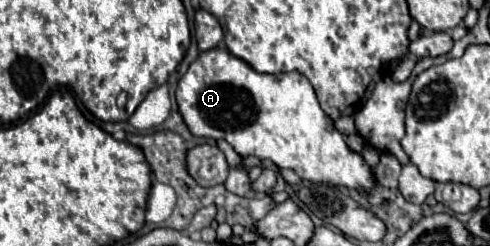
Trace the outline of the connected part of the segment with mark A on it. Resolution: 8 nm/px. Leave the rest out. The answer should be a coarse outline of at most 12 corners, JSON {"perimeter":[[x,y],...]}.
{"perimeter":[[226,47],[182,75],[190,133],[304,181],[374,187],[302,73]]}

